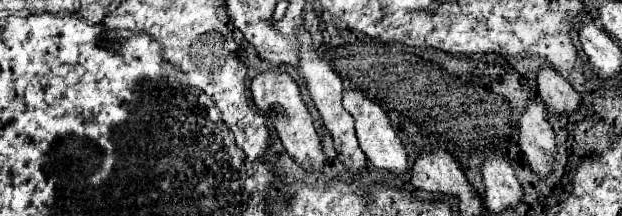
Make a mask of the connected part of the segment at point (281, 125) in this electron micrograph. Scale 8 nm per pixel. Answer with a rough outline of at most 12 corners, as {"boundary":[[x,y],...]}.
{"boundary":[[259,72],[251,96],[289,156],[307,172],[325,164],[313,118],[293,78]]}

